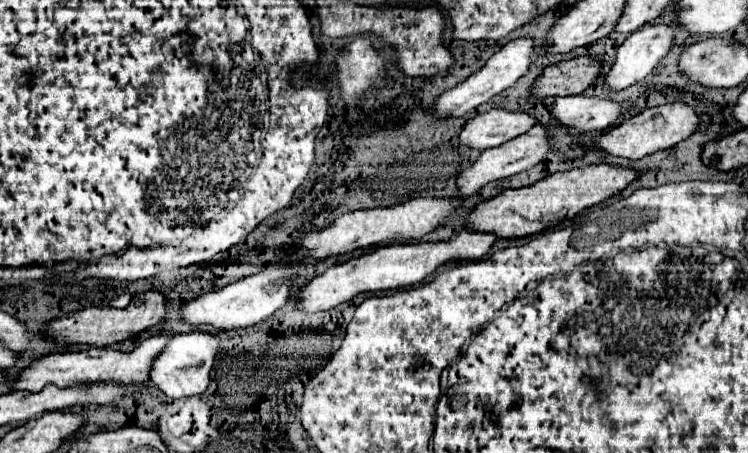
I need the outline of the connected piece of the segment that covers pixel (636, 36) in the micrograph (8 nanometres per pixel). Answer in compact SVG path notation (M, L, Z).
M661 23L661 25L643 25L639 31L631 33L629 39L619 47L617 57L615 57L615 65L605 75L605 85L609 89L625 89L625 87L637 83L637 81L645 79L657 67L657 63L671 51L677 27L679 25L667 25L667 23Z

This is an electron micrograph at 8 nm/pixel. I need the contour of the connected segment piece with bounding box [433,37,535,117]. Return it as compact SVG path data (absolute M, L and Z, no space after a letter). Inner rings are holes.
M521 37L521 39L513 39L509 41L507 45L503 45L477 73L473 73L471 77L467 77L463 83L459 83L457 87L445 91L433 105L433 109L443 117L443 115L449 115L449 117L461 117L465 115L467 111L479 107L481 103L487 103L491 97L499 95L501 91L509 89L511 85L515 85L527 71L529 71L529 65L533 61L533 55L535 55L535 39L531 37Z

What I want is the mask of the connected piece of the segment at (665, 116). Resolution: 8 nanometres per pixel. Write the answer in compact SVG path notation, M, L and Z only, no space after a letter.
M667 103L661 107L645 109L643 113L625 119L621 125L611 129L607 135L601 135L599 139L587 143L587 147L603 149L611 155L621 155L627 159L641 159L649 153L675 147L677 143L691 137L691 133L695 133L697 129L699 129L699 117L697 117L695 107L691 107L687 103Z

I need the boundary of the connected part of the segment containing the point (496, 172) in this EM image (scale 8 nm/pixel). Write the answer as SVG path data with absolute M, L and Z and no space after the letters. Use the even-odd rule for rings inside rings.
M535 125L529 133L523 133L523 137L515 137L499 147L491 147L491 149L485 149L479 159L475 161L475 165L467 171L463 171L457 179L457 185L459 185L459 191L463 195L475 195L485 183L489 181L495 181L495 179L503 179L503 177L509 177L509 175L515 175L515 173L521 173L521 171L527 171L527 169L533 169L537 163L541 163L541 159L545 159L545 155L551 151L551 135L547 131L545 125Z

